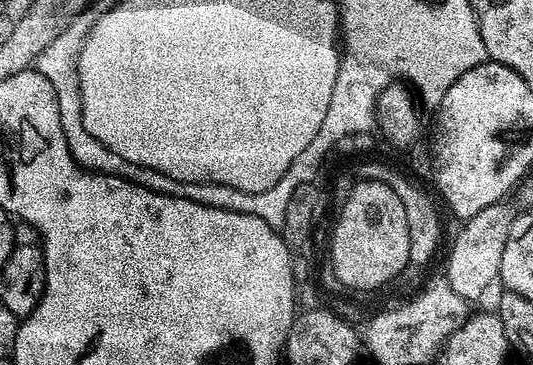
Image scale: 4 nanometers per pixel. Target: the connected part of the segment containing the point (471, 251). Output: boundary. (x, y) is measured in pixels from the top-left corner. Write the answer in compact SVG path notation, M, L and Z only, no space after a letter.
M495 203L468 219L456 236L449 260L445 279L449 285L466 302L481 297L491 286L498 281L502 266L503 249L506 246L507 235L515 219L514 213L505 207L504 203Z

